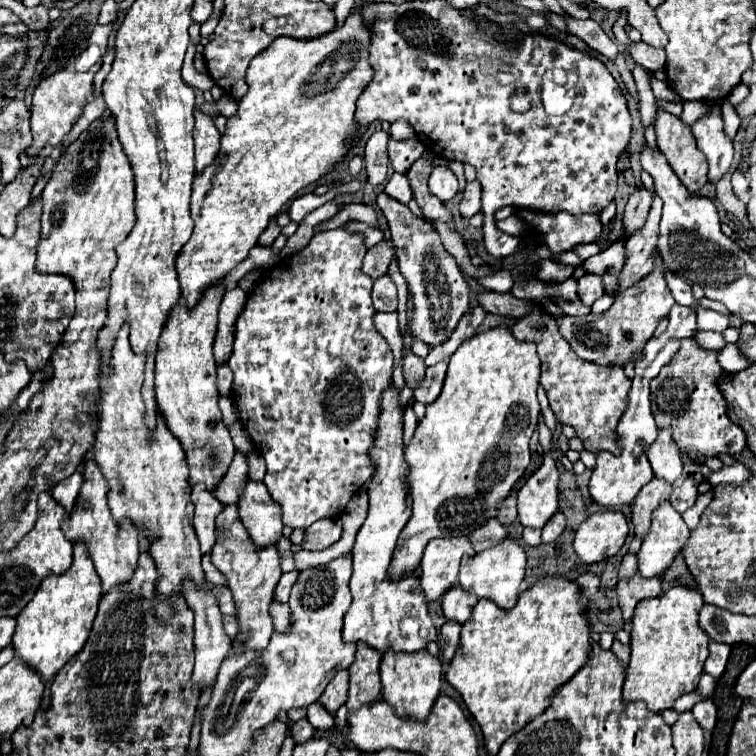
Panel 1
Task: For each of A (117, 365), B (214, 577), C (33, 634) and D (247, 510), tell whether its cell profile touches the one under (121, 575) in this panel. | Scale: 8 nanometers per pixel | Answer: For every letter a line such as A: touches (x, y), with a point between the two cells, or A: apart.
A: touches (107, 496)
B: apart
C: touches (92, 563)
D: apart

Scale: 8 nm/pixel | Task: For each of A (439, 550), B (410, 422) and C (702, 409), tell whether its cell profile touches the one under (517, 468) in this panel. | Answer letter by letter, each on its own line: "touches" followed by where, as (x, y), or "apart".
A: touches (435, 538)
B: touches (412, 435)
C: apart

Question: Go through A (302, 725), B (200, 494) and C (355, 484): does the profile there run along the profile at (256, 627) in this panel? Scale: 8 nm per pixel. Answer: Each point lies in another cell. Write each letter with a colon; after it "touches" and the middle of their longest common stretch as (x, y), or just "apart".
A: apart
B: touches (215, 530)
C: apart

